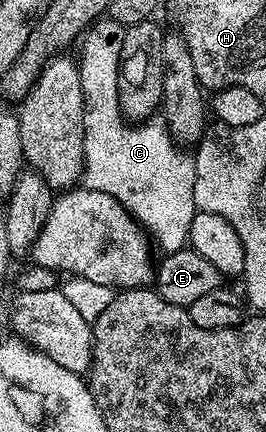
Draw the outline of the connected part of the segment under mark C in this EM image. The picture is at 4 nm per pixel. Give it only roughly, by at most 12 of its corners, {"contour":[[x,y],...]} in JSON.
{"contour":[[126,26],[80,41],[85,188],[112,195],[163,254],[187,248],[194,158],[118,98]]}

